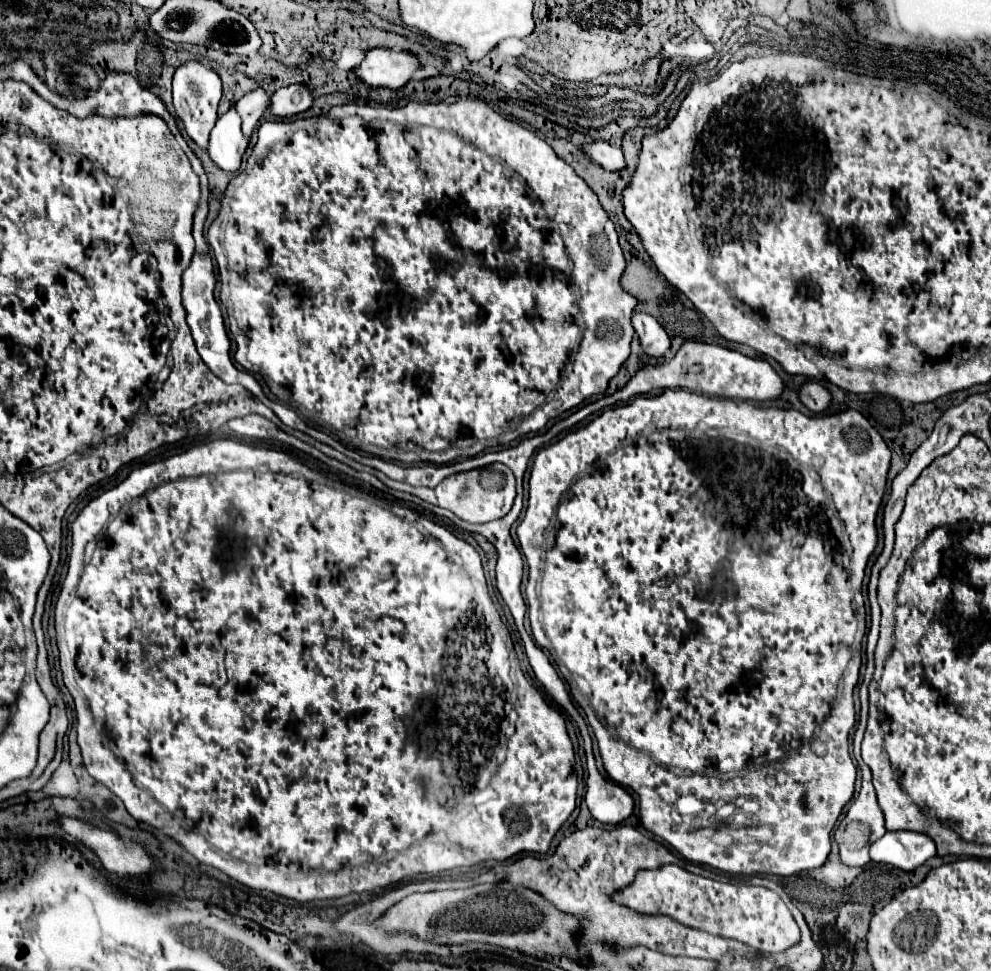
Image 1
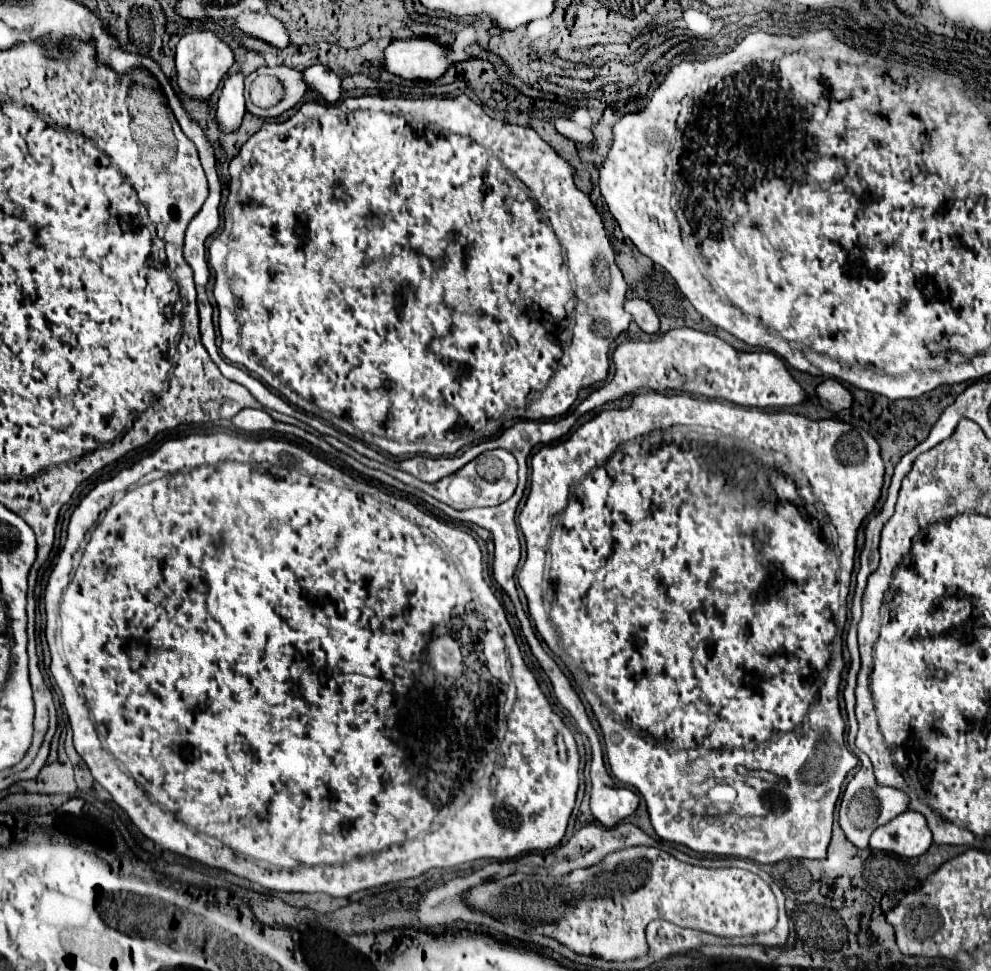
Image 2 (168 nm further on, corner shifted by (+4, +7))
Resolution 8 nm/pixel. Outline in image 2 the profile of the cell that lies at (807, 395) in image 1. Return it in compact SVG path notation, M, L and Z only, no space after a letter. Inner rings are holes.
M825 380L817 386L817 396L821 400L821 406L831 412L841 412L845 408L853 406L853 394L837 380Z

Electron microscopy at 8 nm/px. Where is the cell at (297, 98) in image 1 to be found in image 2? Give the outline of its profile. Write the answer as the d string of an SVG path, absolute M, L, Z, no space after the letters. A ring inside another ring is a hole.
M317 64L317 66L307 68L303 74L305 74L305 80L307 80L309 88L315 90L323 100L327 100L331 104L337 102L345 92L341 88L341 78L335 72L331 72L327 66Z

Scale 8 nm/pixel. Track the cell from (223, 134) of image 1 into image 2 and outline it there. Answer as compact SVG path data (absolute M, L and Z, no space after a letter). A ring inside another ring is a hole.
M235 72L223 84L223 90L221 90L221 96L217 102L217 122L221 124L223 132L239 128L241 118L245 114L243 80L245 80L245 76L241 72Z

